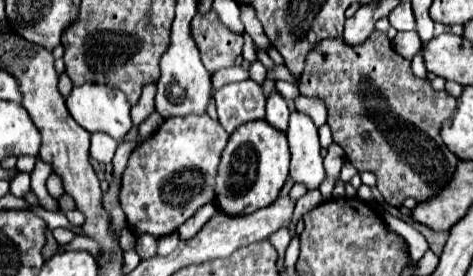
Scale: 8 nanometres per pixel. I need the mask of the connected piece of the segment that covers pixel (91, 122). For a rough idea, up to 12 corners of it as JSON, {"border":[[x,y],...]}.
{"border":[[109,85],[73,87],[71,117],[121,141],[131,129],[127,97]]}

